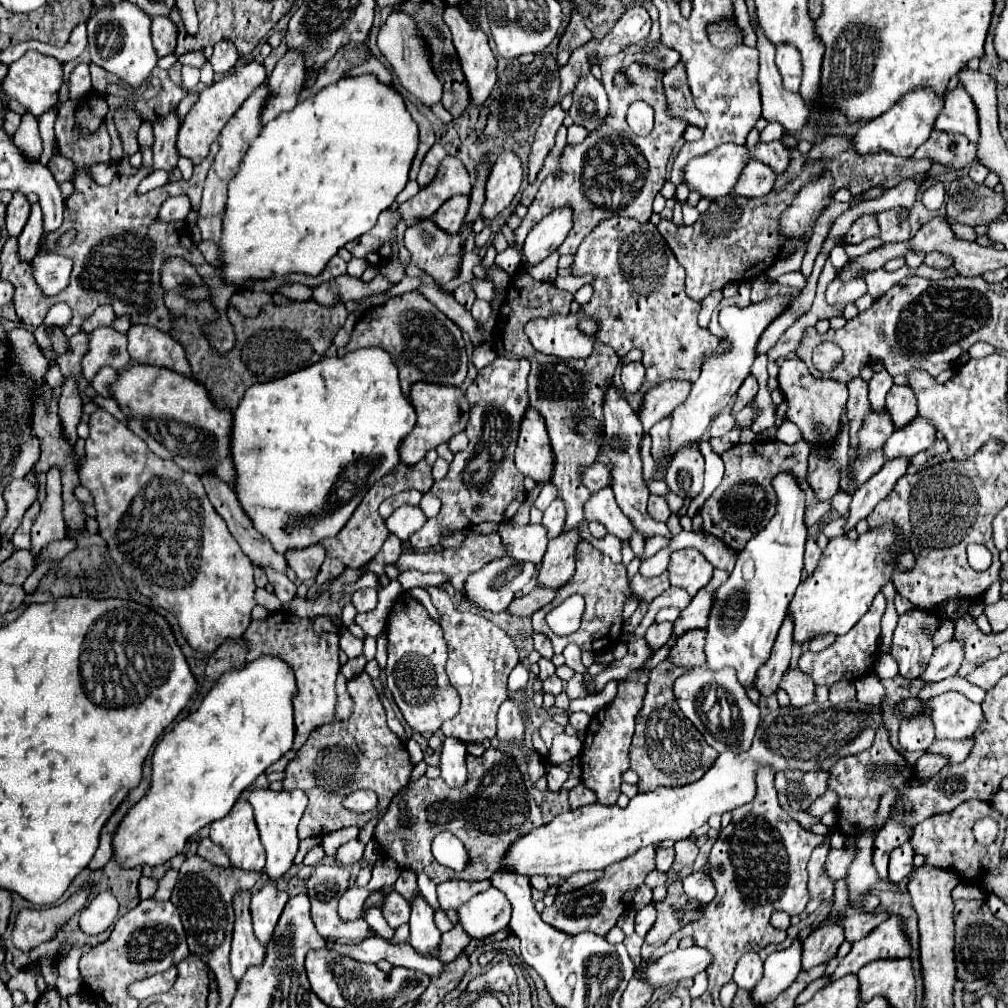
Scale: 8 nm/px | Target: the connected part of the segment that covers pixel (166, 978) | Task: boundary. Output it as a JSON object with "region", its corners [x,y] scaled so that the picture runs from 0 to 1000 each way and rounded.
{"region":[[[170,959],[162,965],[156,965],[154,969],[134,973],[134,977],[130,977],[128,985],[130,985],[130,989],[134,989],[138,993],[142,993],[150,987],[156,987],[156,985],[166,985],[166,981],[170,981],[170,977],[174,975],[174,969],[176,969],[176,959]]]}

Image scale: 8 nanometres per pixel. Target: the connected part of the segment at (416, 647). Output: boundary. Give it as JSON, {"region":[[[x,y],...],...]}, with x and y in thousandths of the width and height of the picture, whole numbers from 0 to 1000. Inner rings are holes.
{"region":[[[400,586],[384,612],[384,634],[386,656],[382,666],[384,682],[390,688],[392,697],[408,723],[416,727],[432,727],[438,723],[439,715],[451,711],[455,705],[455,689],[441,668],[443,640],[436,618],[426,612],[424,604],[416,596]]]}

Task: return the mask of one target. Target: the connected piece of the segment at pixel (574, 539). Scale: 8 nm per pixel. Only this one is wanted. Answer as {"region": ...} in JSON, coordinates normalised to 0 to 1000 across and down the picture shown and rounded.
{"region":[[[574,523],[547,535],[533,576],[543,582],[555,582],[559,576],[563,578],[570,568],[570,545],[576,537],[578,533],[574,529]]]}

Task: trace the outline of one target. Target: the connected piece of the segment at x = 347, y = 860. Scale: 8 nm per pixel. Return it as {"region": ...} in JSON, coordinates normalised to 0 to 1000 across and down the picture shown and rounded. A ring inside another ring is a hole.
{"region":[[[354,832],[346,834],[334,842],[332,852],[340,858],[352,858],[360,850],[360,842],[362,842],[362,838],[358,834],[354,834]]]}

